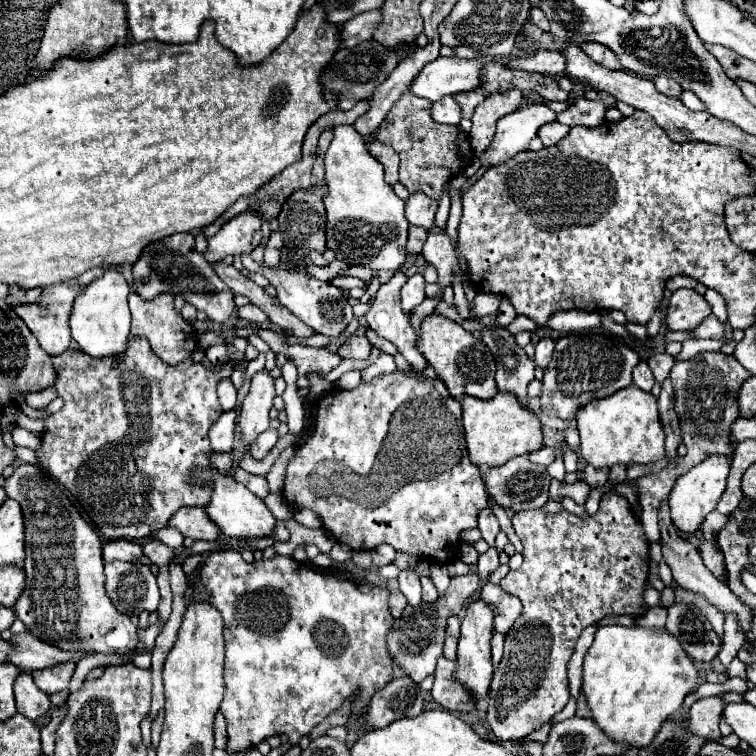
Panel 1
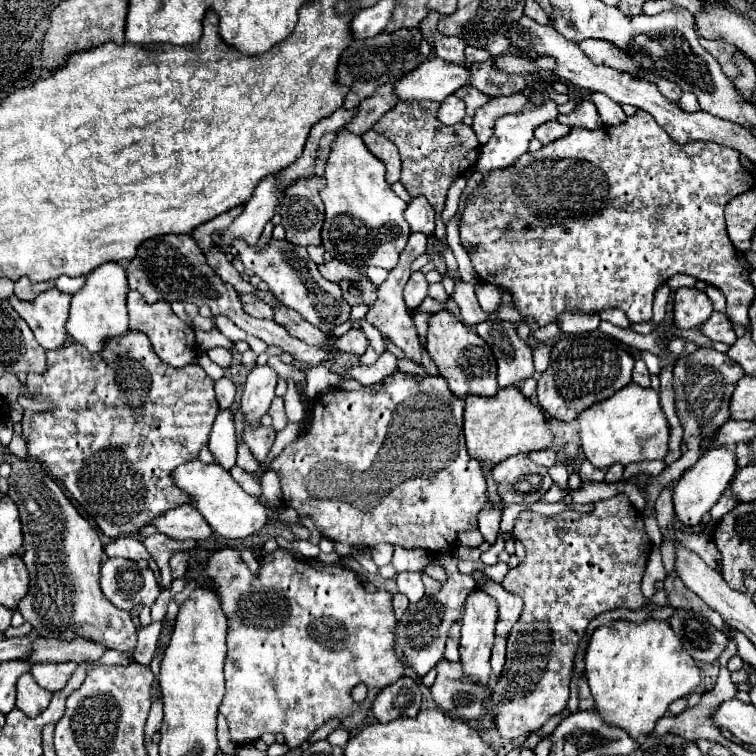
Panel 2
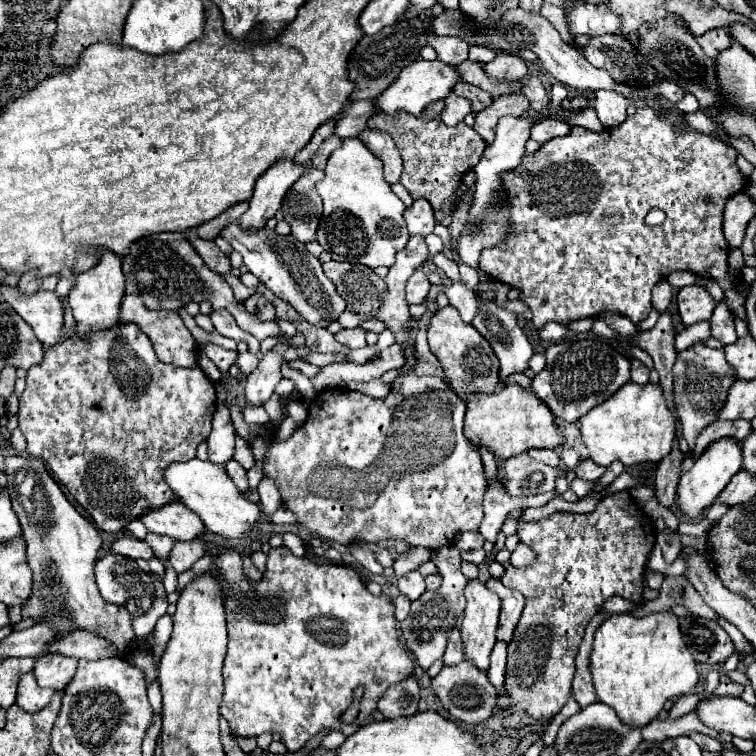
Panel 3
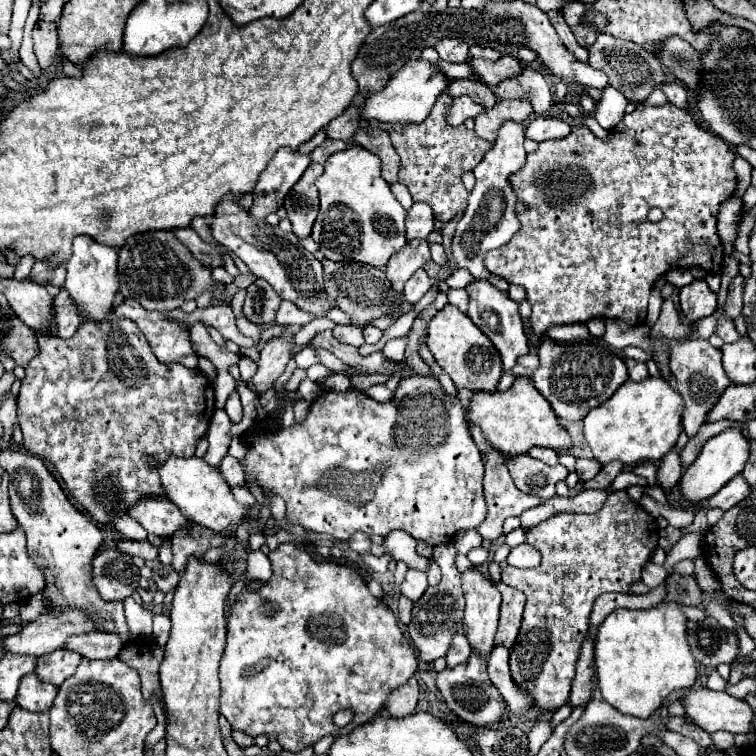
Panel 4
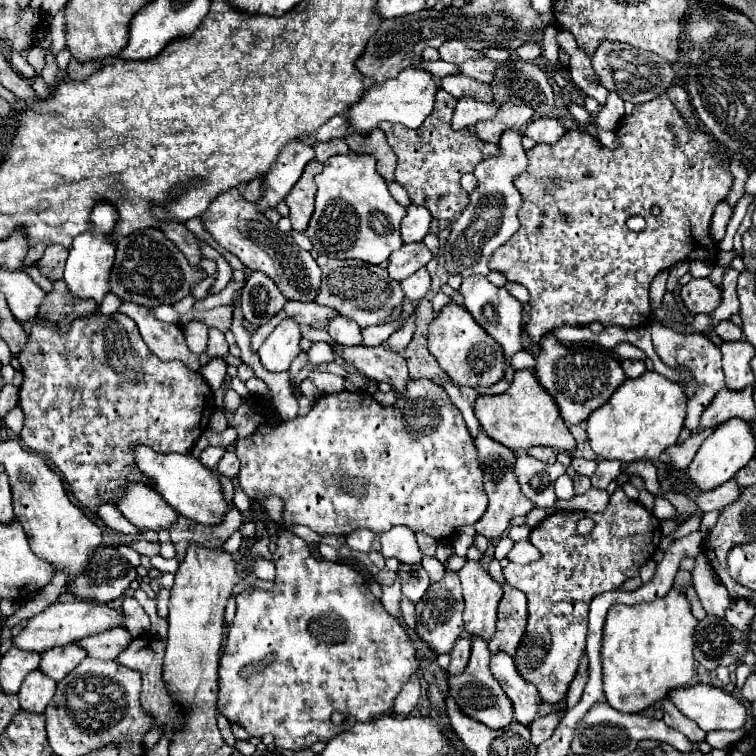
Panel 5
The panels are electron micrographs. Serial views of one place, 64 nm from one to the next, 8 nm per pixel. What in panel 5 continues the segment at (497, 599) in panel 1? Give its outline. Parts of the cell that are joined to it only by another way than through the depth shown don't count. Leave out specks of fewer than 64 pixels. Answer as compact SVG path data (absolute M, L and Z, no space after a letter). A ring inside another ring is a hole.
M504 584L502 590L504 596L498 606L496 632L488 642L488 650L492 654L508 652L514 656L516 648L520 646L520 636L524 636L524 624L528 624L528 606L520 590L508 584Z

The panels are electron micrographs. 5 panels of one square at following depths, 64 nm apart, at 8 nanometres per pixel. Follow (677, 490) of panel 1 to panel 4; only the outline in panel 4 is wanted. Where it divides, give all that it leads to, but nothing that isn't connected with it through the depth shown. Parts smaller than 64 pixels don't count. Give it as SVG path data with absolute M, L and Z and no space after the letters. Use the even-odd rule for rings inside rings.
M726 428L726 432L720 432L720 436L712 436L700 450L694 464L684 472L682 476L682 498L692 502L694 506L702 500L708 500L712 494L716 494L728 480L732 480L736 474L742 472L750 456L750 438L738 430L738 428Z

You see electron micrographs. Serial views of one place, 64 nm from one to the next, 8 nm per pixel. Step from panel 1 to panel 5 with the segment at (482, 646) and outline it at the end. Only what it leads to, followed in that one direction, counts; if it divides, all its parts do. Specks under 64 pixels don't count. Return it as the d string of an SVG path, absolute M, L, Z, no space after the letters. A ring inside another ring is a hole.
M466 560L458 572L464 592L464 628L468 634L490 640L496 626L496 608L502 598L502 586L482 568L478 560Z

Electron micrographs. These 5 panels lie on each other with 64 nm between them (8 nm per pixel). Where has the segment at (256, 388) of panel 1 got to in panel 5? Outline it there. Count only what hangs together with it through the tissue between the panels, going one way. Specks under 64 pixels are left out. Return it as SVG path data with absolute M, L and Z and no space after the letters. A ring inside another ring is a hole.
M284 318L258 350L264 368L270 372L288 370L290 362L302 352L300 338L298 322L294 318Z

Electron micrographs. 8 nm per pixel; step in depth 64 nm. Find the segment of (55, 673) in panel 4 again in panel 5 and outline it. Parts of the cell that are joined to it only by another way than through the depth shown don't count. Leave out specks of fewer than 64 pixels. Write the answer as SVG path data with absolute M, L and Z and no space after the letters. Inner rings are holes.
M70 644L64 648L50 648L48 652L42 652L40 670L60 682L68 672L72 672L88 654L78 644Z

